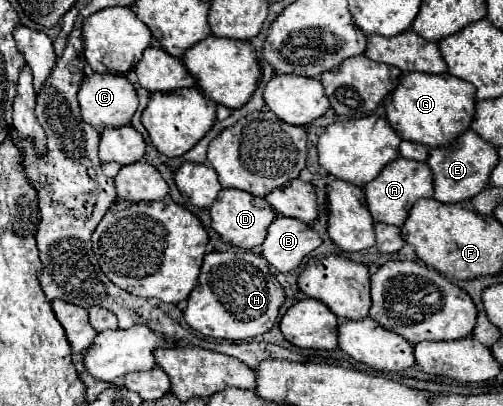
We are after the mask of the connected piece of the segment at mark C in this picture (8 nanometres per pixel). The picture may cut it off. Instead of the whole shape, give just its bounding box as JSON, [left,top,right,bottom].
[79,74,137,130]

